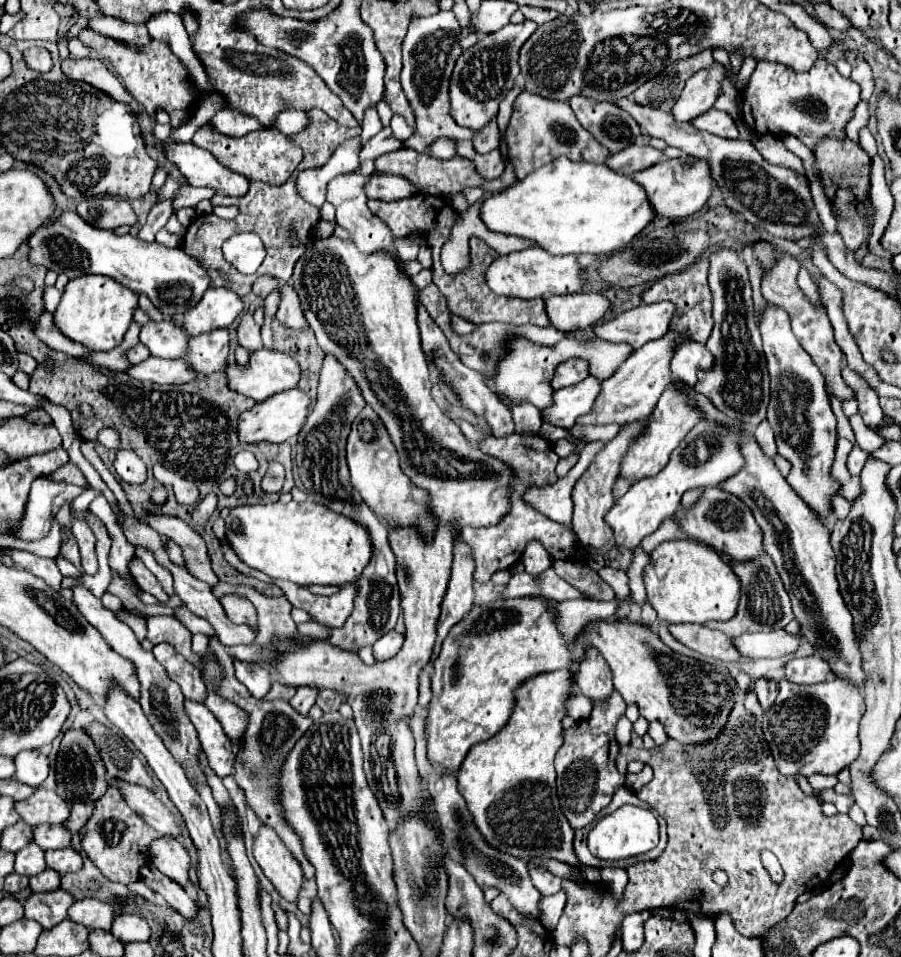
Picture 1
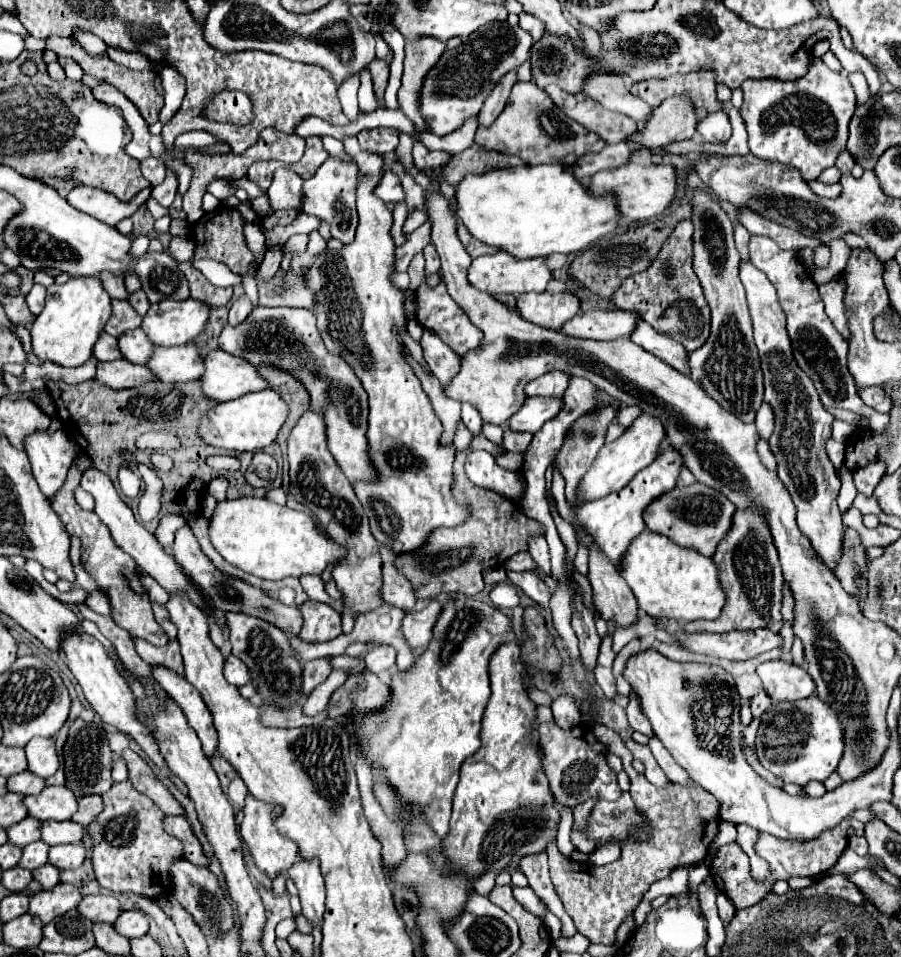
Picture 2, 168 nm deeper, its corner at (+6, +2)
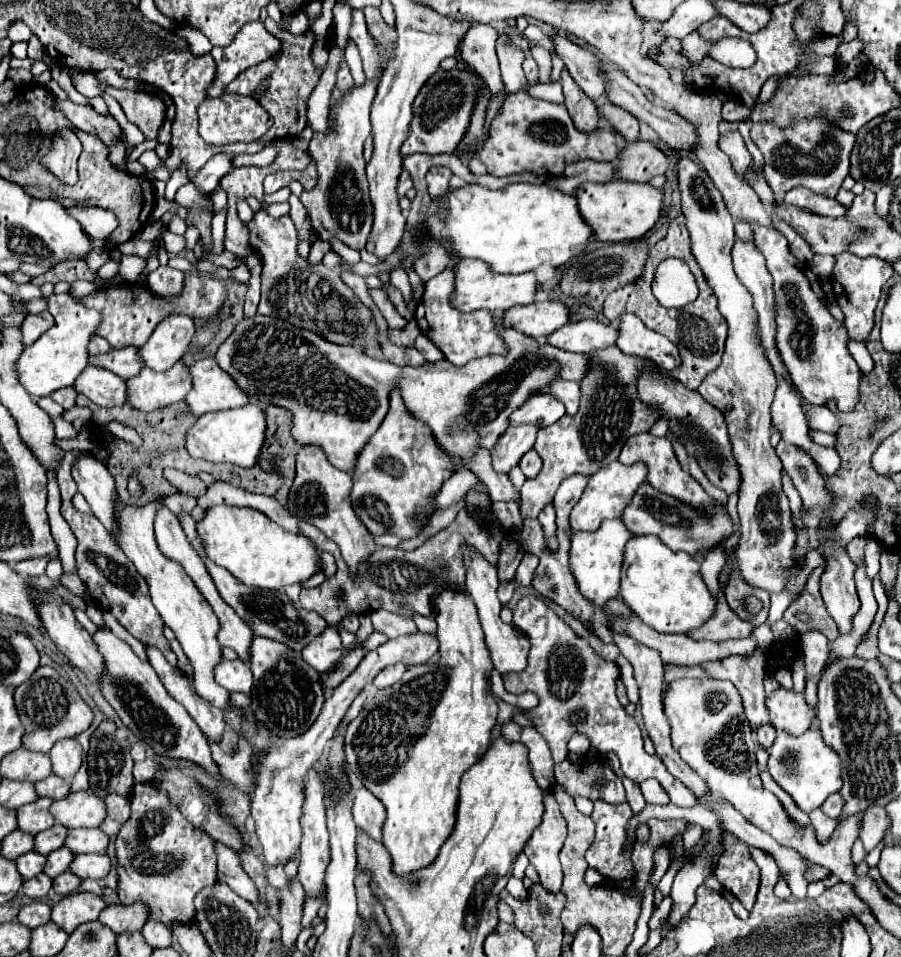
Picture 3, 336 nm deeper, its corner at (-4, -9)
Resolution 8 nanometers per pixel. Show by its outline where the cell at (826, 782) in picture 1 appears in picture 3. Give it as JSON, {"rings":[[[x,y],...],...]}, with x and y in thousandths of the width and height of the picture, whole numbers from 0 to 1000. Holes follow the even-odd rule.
{"rings":[[[911,843],[902,845],[902,847],[898,850],[898,856],[900,856],[900,862],[905,864],[905,868],[909,868],[909,875],[918,877],[918,873],[922,873],[922,866],[925,866],[927,858],[925,858],[925,856],[920,856],[920,854],[916,854]]]}

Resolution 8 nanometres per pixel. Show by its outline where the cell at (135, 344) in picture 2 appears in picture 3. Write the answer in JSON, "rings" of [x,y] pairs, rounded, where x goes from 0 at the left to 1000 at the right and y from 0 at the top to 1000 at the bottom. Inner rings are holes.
{"rings":[[[152,363],[123,365],[114,373],[99,373],[99,381],[108,381],[108,383],[114,383],[114,386],[121,386],[121,388],[134,392],[137,396],[145,396],[145,394],[154,392],[156,386],[161,383],[159,375],[154,373],[154,365]]]}

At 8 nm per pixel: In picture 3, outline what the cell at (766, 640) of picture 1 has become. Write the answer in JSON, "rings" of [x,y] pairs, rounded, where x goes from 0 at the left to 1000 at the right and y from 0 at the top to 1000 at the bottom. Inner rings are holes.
{"rings":[[[698,645],[696,649],[683,647],[680,649],[680,657],[691,659],[700,666],[705,666],[707,670],[711,670],[714,674],[729,678],[734,682],[734,689],[738,693],[747,693],[747,695],[780,695],[785,691],[796,691],[796,689],[805,689],[811,684],[836,684],[840,680],[840,668],[838,666],[829,666],[829,668],[811,668],[811,670],[802,670],[802,672],[789,672],[789,670],[771,670],[765,664],[740,664],[740,661],[731,661],[727,657],[723,657],[720,653],[714,653],[714,649],[709,649],[709,645]]]}

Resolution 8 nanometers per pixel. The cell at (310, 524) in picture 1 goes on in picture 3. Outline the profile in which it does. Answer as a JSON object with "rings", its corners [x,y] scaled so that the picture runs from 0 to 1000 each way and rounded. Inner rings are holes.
{"rings":[[[234,530],[225,544],[219,546],[219,557],[228,565],[230,582],[252,595],[272,611],[307,618],[323,609],[336,609],[350,599],[358,597],[356,574],[336,557],[323,557],[279,530]]]}

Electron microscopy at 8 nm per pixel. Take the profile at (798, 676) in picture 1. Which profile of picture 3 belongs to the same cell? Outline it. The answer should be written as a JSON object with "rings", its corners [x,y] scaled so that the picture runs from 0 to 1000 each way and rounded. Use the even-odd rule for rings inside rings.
{"rings":[[[871,718],[860,720],[851,728],[849,737],[856,747],[856,758],[860,762],[871,762],[878,768],[893,766],[907,749],[907,739],[900,739],[891,724],[882,724]]]}

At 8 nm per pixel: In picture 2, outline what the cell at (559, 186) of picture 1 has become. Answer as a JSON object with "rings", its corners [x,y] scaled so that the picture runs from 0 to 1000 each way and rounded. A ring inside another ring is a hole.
{"rings":[[[600,171],[600,173],[574,173],[574,176],[552,176],[536,182],[518,182],[514,190],[505,196],[505,226],[512,228],[521,245],[541,257],[549,257],[569,270],[596,270],[614,263],[638,265],[645,263],[656,253],[680,242],[685,238],[687,219],[678,205],[660,207],[651,196],[638,188],[632,173],[623,171]]]}

